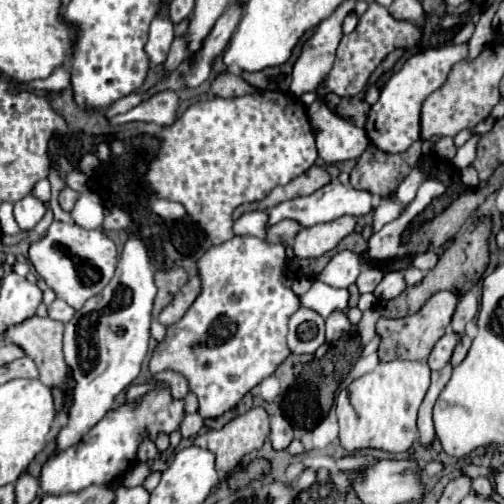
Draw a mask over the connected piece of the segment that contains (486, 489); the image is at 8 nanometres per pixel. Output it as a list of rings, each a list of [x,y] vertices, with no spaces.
[[[484,475],[472,479],[472,485],[474,485],[474,491],[476,491],[478,495],[482,495],[482,497],[490,497],[490,493],[494,491],[492,481],[490,481],[488,477],[484,477]]]

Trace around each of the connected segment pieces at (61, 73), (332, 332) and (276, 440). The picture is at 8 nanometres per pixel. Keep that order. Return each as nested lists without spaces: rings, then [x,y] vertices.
[[[66,66],[57,68],[45,80],[35,80],[28,84],[28,89],[32,91],[52,91],[59,92],[70,87],[71,71]]]
[[[332,311],[328,317],[326,317],[326,339],[328,341],[336,341],[340,339],[344,333],[348,333],[352,329],[348,317],[346,317],[346,311]]]
[[[274,415],[270,419],[270,441],[272,441],[272,447],[276,451],[286,449],[292,443],[292,439],[294,439],[294,433],[292,433],[290,423],[282,415]]]

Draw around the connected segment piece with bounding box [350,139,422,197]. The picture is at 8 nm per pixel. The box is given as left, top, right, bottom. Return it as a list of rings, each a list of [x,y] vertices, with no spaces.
[[[418,139],[408,151],[404,153],[386,153],[380,151],[376,145],[368,145],[366,151],[354,165],[350,173],[352,185],[356,189],[366,189],[374,195],[390,195],[398,183],[412,171],[412,165],[420,161],[422,155],[422,139]]]

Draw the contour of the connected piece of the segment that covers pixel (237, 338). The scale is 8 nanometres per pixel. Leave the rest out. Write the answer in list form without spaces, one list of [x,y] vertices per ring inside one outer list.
[[[234,237],[222,245],[210,247],[198,261],[198,277],[200,277],[200,295],[190,305],[186,315],[168,327],[166,339],[158,343],[154,349],[150,371],[152,375],[174,369],[180,371],[190,385],[190,391],[196,393],[200,401],[200,415],[220,417],[228,409],[236,407],[238,401],[266,377],[270,377],[276,367],[290,355],[286,345],[288,319],[300,307],[298,295],[282,283],[284,269],[284,247],[272,245],[266,239],[256,237]]]

